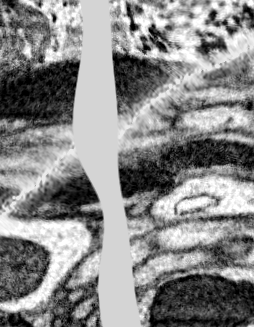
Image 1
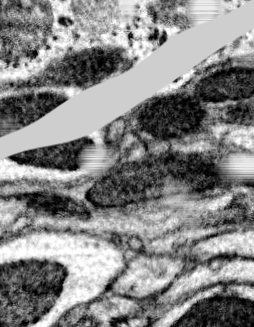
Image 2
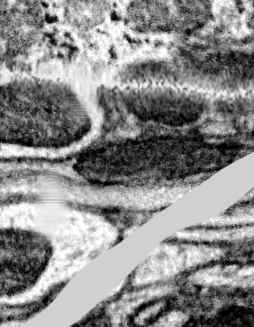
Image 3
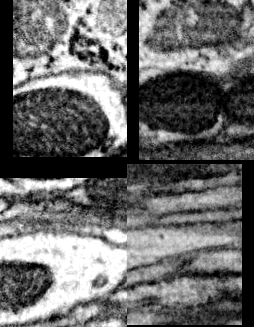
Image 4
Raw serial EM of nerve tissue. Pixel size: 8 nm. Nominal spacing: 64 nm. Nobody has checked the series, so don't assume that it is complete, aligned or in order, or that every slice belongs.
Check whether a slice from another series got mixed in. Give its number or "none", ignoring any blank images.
none

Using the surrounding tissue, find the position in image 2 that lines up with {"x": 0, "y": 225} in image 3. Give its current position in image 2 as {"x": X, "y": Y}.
{"x": 16, "y": 258}

